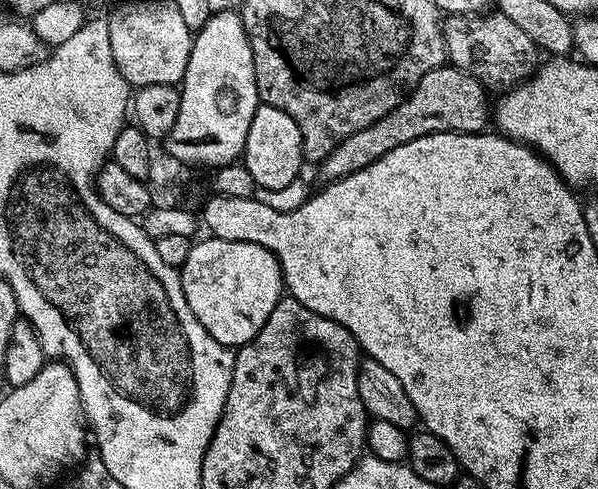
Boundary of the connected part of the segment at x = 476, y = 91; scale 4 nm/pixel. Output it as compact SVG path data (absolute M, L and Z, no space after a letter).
M444 66L437 70L429 70L421 82L411 91L410 96L385 118L377 118L373 126L365 126L365 130L357 130L357 134L349 134L329 158L318 165L317 172L324 176L324 181L340 180L357 170L369 167L377 158L389 154L389 150L397 150L397 146L405 146L405 142L413 142L417 138L425 138L429 134L442 132L482 132L488 127L493 116L493 108L487 105L488 89L460 68Z

